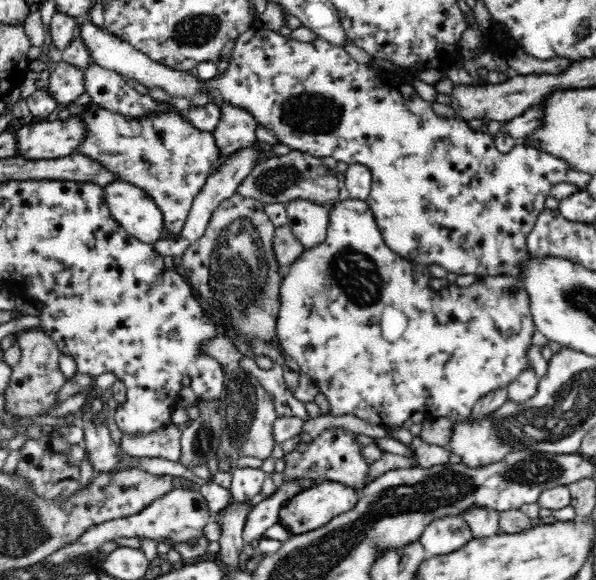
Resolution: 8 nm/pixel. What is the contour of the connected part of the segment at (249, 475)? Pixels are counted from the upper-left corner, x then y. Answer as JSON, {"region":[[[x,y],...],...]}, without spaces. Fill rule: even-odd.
{"region":[[[235,468],[232,471],[232,481],[229,487],[231,503],[250,501],[255,494],[262,490],[262,484],[267,473],[261,468]]]}

